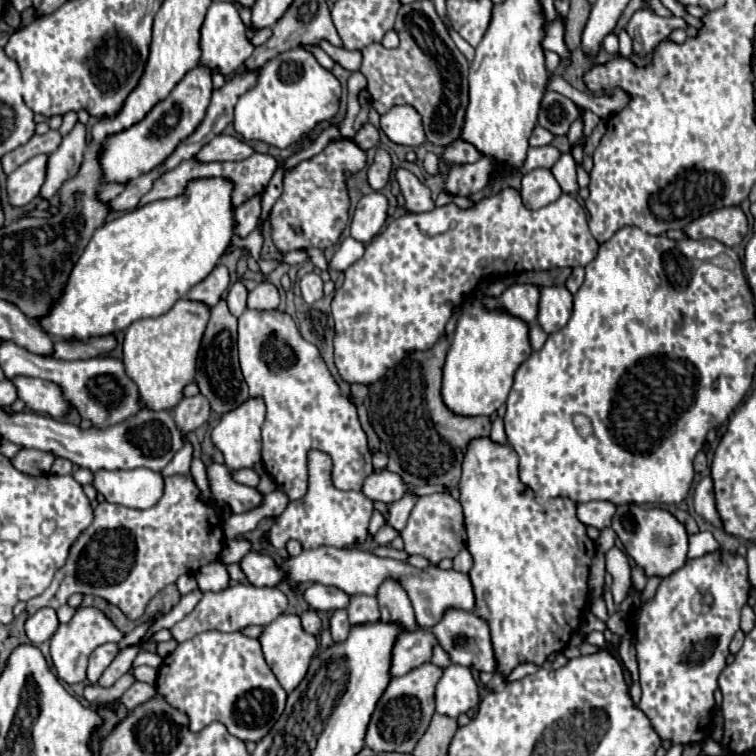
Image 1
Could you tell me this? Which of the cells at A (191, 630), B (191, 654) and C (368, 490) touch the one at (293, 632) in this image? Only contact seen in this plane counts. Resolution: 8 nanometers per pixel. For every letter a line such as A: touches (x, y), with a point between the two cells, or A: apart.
A: touches (274, 619)
B: touches (270, 667)
C: apart

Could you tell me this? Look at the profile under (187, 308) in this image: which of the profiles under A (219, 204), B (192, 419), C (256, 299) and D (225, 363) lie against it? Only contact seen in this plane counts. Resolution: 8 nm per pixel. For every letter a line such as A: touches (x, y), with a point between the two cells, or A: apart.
A: touches (156, 316)
B: touches (178, 404)
C: apart
D: touches (200, 345)

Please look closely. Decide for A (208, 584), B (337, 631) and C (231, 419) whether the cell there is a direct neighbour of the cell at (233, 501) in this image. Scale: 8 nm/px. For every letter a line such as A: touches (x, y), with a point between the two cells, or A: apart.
A: apart
B: apart
C: touches (228, 468)

